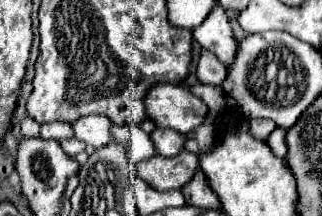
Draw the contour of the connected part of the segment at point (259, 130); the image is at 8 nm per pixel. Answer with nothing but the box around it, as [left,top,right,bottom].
[251,119,277,141]

